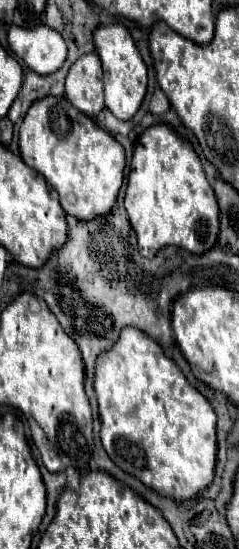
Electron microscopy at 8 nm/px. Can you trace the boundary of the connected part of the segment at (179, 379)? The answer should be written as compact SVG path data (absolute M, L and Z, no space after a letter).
M124 328L116 346L102 352L96 362L94 392L100 408L102 446L124 472L178 502L198 496L212 482L216 466L216 414L154 338L142 330Z

